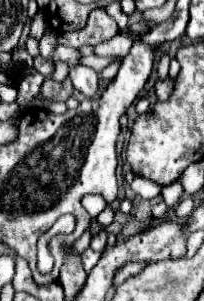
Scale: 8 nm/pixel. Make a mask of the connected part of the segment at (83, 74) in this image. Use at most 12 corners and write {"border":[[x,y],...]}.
{"border":[[82,64],[70,68],[72,86],[92,98],[98,74]]}

